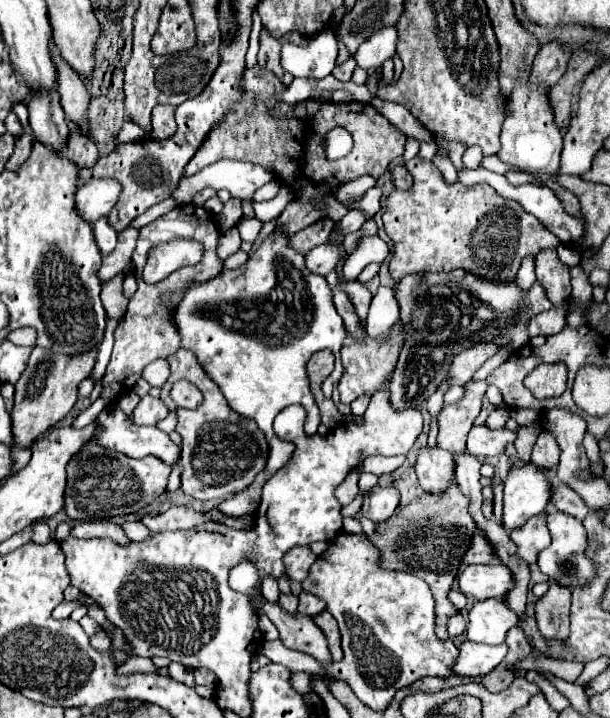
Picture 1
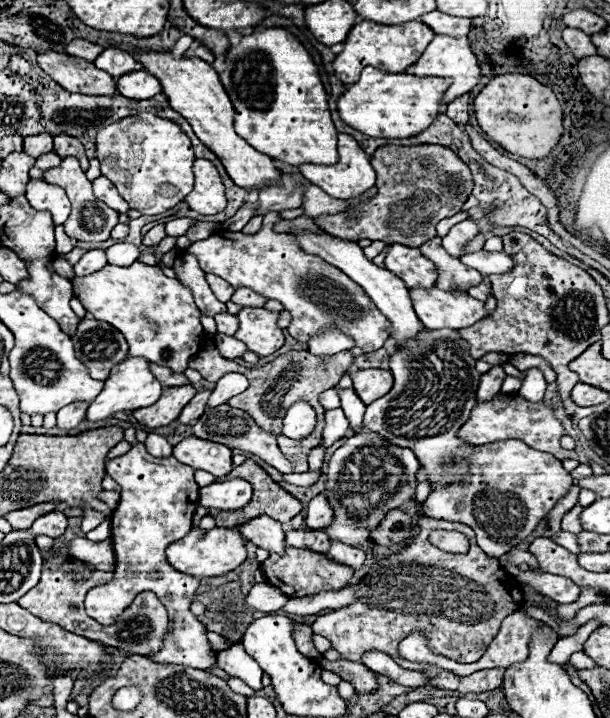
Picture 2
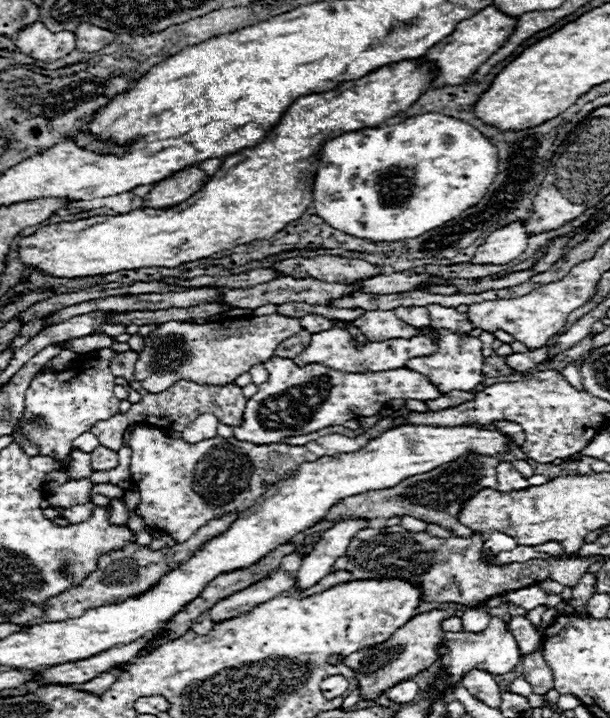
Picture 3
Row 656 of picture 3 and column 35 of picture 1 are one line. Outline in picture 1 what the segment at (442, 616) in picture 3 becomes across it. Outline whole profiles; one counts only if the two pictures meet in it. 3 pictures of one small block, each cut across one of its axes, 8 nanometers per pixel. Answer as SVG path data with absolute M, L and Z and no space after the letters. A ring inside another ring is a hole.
M34 348L26 370L16 382L16 404L12 410L12 432L14 446L32 446L32 442L46 434L58 420L62 420L78 400L78 384L90 376L96 364L98 350L90 350L84 354L54 354L44 348Z

